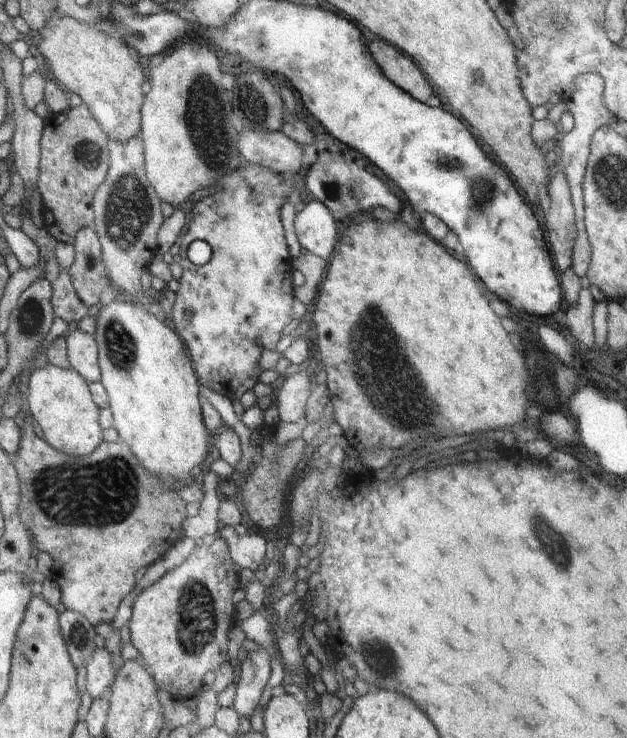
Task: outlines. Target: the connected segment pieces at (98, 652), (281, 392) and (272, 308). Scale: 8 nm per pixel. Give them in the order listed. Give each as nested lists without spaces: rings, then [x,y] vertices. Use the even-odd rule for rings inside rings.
[[[99,644],[88,660],[87,692],[92,699],[100,699],[102,694],[115,682],[117,670],[112,665],[108,650]]]
[[[302,370],[298,374],[282,377],[275,393],[280,421],[289,424],[300,423],[306,417],[306,400],[310,396],[308,372]]]
[[[247,164],[246,168],[240,168],[236,173],[222,178],[196,196],[192,224],[178,241],[179,255],[182,257],[180,265],[184,273],[179,280],[180,290],[172,295],[174,307],[170,314],[170,324],[189,349],[198,381],[230,399],[244,380],[260,372],[262,346],[274,351],[278,340],[282,338],[284,326],[292,320],[292,260],[280,224],[280,204],[287,202],[295,190],[293,175]],[[196,240],[205,241],[212,247],[212,259],[204,266],[196,266],[187,258],[188,244]]]

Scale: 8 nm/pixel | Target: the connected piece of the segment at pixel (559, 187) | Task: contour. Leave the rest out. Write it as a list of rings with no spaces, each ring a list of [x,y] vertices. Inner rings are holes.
[[[561,168],[555,170],[554,179],[548,188],[550,204],[545,207],[548,222],[548,242],[550,252],[560,272],[568,271],[573,262],[575,242],[575,215],[571,195]]]

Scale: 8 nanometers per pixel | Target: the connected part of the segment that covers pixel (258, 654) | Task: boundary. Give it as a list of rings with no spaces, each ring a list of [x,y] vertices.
[[[261,645],[258,650],[248,650],[246,660],[240,665],[240,681],[237,684],[234,706],[239,715],[250,719],[257,710],[262,692],[271,675],[271,656]]]

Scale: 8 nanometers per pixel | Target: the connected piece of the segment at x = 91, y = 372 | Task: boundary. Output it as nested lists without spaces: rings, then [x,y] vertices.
[[[77,329],[65,334],[65,344],[70,368],[76,369],[86,382],[101,381],[100,351],[96,338]]]

